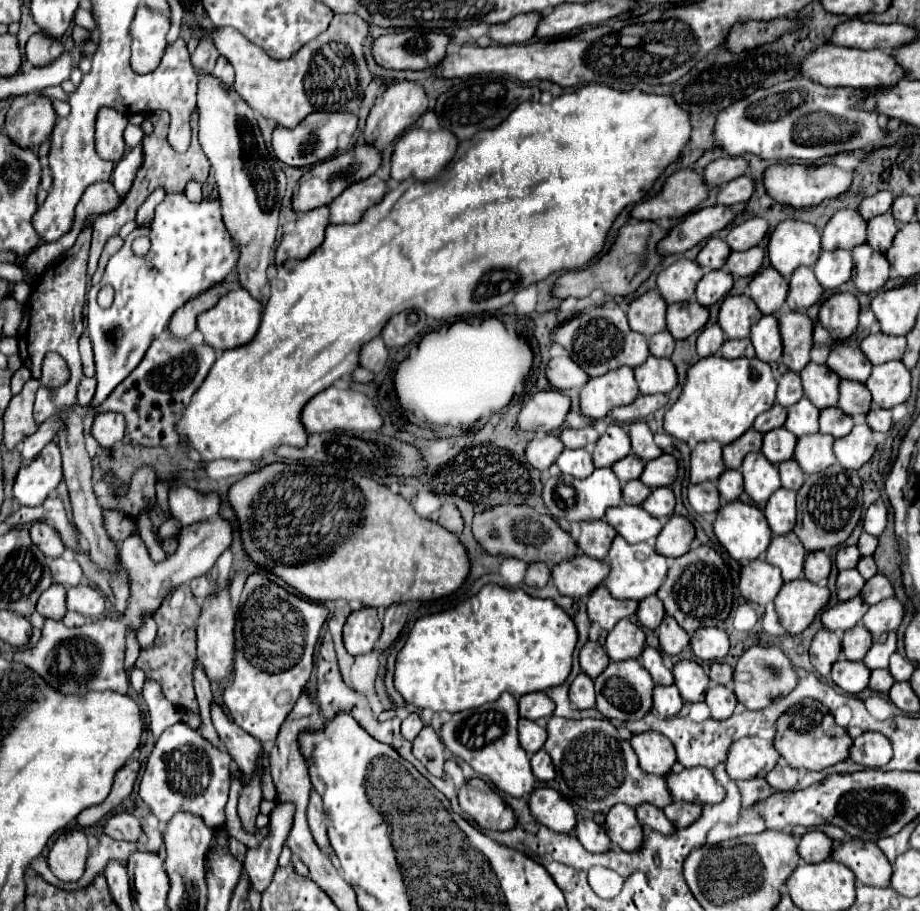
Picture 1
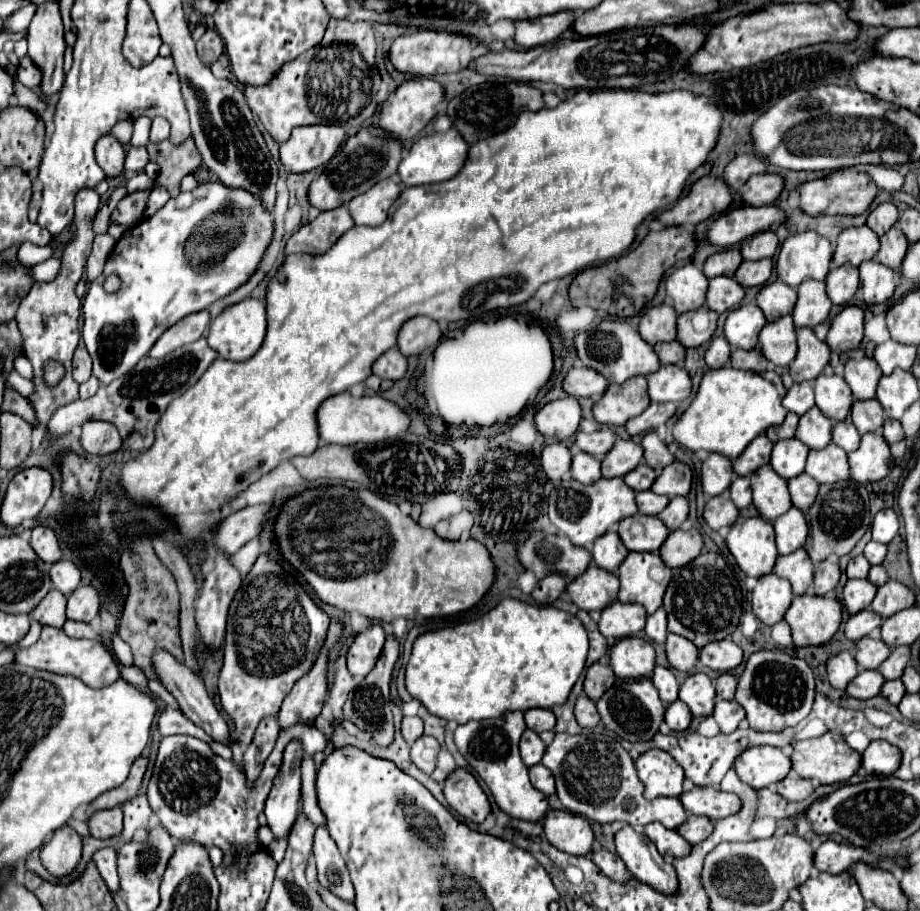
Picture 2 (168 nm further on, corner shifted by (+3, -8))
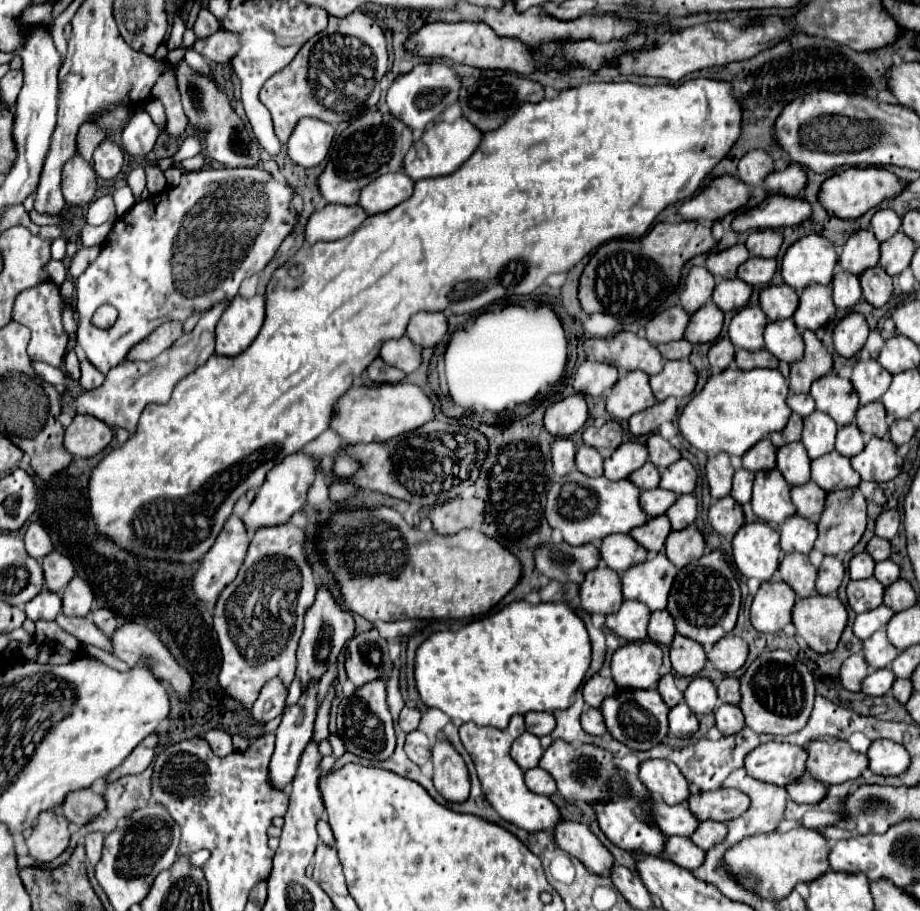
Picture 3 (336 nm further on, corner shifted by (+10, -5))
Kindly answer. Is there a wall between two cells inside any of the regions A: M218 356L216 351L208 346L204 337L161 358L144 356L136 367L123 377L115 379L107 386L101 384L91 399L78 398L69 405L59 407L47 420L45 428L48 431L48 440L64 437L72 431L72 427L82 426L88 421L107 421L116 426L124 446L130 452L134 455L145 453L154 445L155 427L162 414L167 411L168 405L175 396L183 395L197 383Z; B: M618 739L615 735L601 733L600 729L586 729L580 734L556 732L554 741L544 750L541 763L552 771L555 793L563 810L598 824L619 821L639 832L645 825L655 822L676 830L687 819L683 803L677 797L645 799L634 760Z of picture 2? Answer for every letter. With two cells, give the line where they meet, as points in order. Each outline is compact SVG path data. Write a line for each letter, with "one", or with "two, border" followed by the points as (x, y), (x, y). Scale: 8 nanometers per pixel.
A: one
B: one

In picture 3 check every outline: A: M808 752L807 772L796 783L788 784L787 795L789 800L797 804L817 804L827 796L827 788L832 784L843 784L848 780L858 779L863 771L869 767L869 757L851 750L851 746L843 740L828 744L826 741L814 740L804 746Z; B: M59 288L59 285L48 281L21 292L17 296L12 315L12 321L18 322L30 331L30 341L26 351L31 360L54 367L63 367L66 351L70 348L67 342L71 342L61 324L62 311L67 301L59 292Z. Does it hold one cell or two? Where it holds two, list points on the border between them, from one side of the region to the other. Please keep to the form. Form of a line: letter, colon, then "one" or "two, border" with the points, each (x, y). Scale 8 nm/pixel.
A: two, border (807, 772), (818, 779), (828, 786)
B: one

